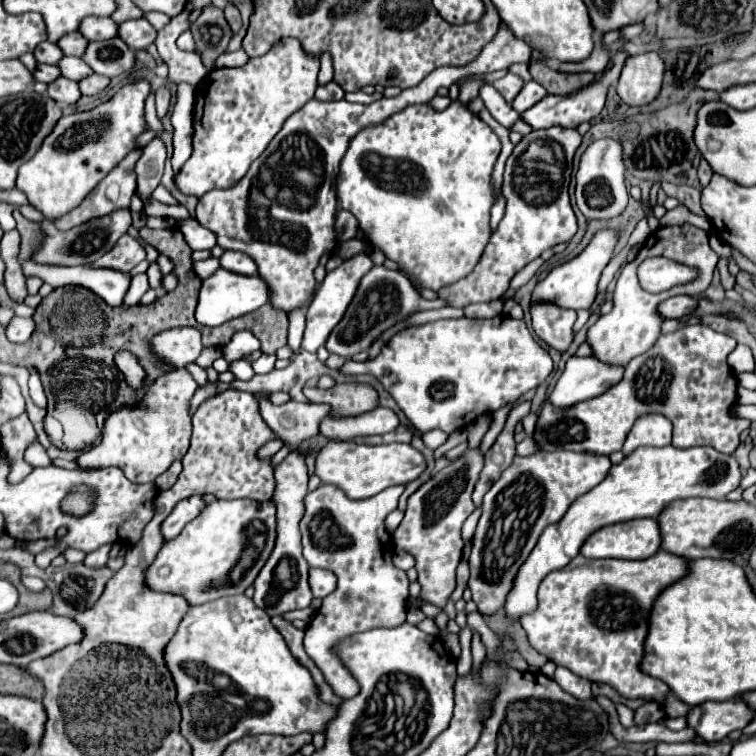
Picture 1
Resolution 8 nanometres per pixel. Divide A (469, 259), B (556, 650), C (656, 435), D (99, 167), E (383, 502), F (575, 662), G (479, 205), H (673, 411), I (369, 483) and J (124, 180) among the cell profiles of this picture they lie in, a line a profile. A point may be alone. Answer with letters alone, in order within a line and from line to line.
A G
B F
C
D
E
H
I
J

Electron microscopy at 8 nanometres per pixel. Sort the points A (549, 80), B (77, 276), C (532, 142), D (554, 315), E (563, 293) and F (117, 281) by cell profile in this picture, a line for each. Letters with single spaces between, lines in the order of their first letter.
A
B F
C
D
E

